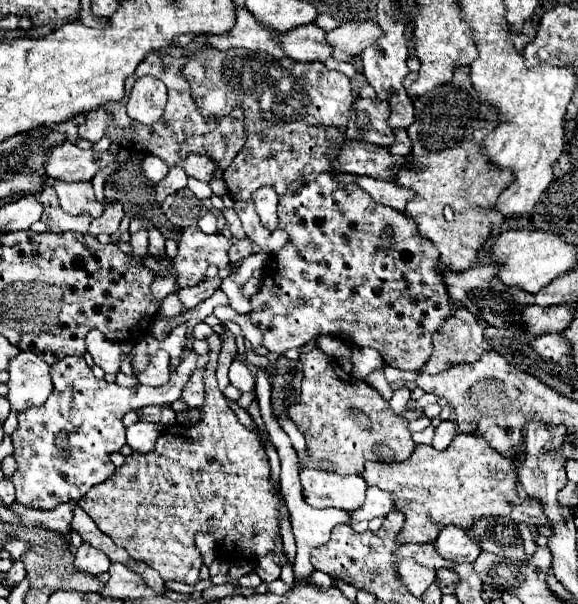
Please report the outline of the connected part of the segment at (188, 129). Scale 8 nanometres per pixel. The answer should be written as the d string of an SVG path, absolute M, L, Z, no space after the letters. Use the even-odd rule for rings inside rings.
M151 54L151 58L145 58L143 64L135 70L135 74L131 78L127 78L125 98L121 102L105 102L97 110L87 112L85 122L79 124L79 136L83 140L97 142L101 138L109 138L111 142L115 142L123 148L145 152L145 154L155 154L155 156L159 156L161 160L167 162L169 174L161 182L155 184L157 204L163 204L163 200L169 194L175 194L175 192L179 192L181 188L187 186L189 176L183 170L183 160L187 158L187 154L205 154L205 156L213 158L221 170L225 170L233 162L235 154L243 148L243 142L247 140L247 136L245 136L245 110L241 106L235 106L229 116L209 116L209 118L205 118L205 116L199 114L199 110L195 106L195 100L191 98L189 82L187 82L185 74L181 72L185 62L187 62L187 56L179 56L179 58L165 56L163 58L163 56ZM143 76L159 78L161 82L165 82L165 86L169 90L167 108L165 108L161 120L151 124L151 126L145 126L145 124L139 124L139 122L131 120L127 116L127 110L125 110L129 92L133 88L133 82L137 78L143 78Z

